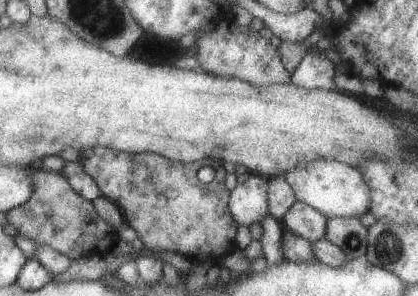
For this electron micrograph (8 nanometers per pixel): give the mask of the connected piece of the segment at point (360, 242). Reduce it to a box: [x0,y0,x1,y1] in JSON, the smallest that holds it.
[325,217,368,259]

